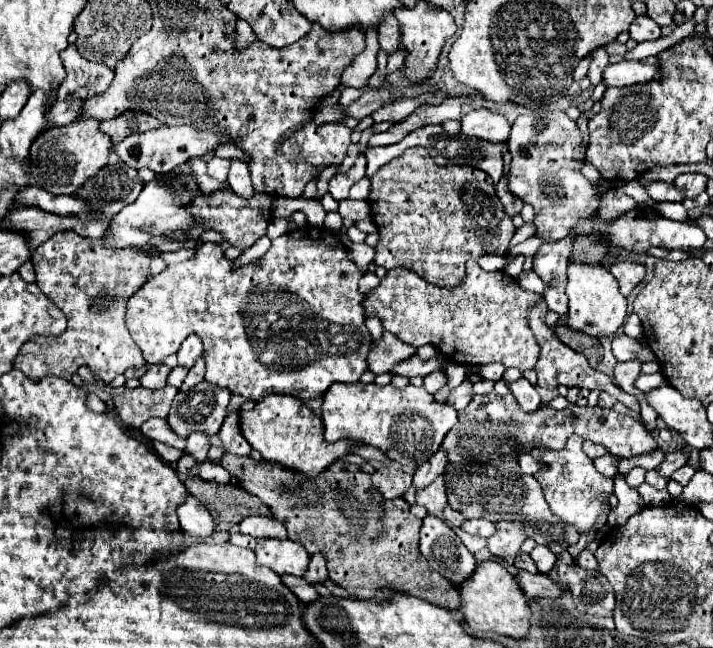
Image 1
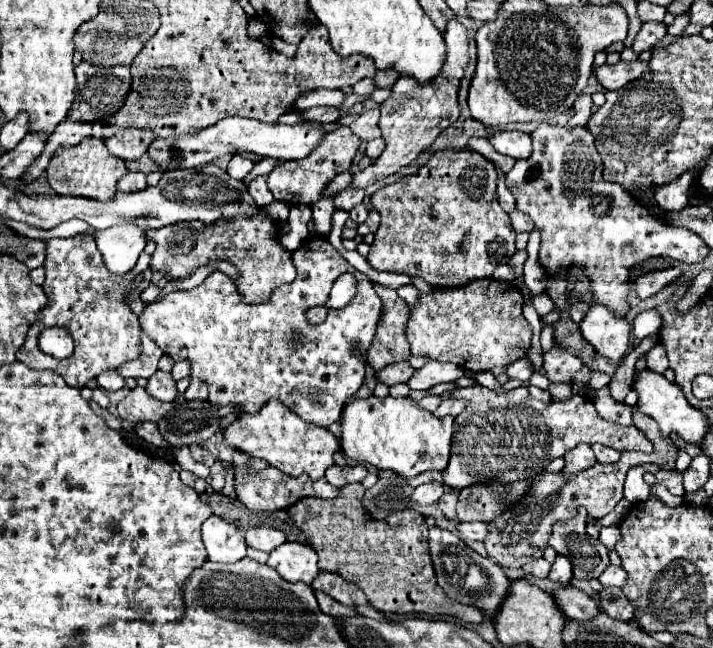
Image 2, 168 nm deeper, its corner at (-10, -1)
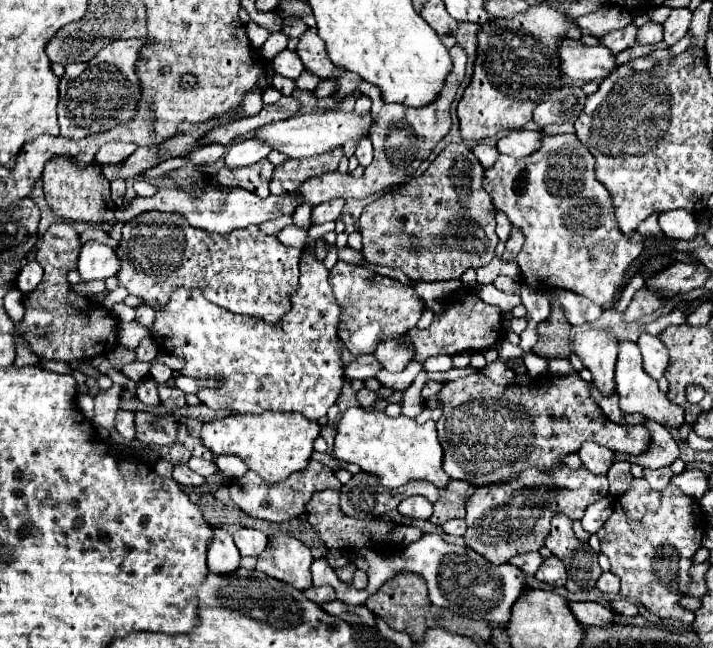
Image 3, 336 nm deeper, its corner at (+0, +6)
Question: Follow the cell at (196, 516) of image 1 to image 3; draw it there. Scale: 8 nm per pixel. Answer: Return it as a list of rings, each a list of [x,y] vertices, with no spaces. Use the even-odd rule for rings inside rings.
[[[215,527],[213,533],[215,533],[215,537],[213,537],[213,543],[209,543],[207,567],[215,575],[231,575],[239,569],[241,555],[239,555],[231,535],[225,529]]]

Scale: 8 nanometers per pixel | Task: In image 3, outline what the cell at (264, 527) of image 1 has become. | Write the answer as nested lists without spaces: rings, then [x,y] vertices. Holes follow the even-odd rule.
[[[237,529],[235,533],[233,533],[233,541],[235,541],[235,545],[237,545],[237,549],[239,549],[239,553],[241,555],[253,555],[253,557],[257,557],[265,547],[267,547],[267,535],[265,533],[261,533],[261,531],[257,531],[257,529]]]

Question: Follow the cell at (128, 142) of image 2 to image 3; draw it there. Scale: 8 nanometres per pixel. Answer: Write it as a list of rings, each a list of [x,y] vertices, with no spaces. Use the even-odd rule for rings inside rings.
[[[107,143],[105,147],[101,147],[101,151],[97,151],[93,163],[97,163],[99,167],[119,165],[119,163],[123,163],[135,149],[137,149],[135,143]]]

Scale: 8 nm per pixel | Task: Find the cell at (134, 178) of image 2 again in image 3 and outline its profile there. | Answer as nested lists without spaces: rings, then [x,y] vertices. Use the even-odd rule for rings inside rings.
[[[117,179],[111,183],[111,199],[117,207],[123,205],[123,197],[125,197],[125,181],[123,179]]]

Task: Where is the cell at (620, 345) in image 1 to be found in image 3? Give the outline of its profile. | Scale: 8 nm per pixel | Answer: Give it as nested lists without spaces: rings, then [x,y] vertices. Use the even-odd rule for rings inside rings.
[[[643,333],[637,341],[641,353],[643,353],[643,369],[653,377],[653,379],[661,379],[669,367],[669,351],[667,347],[661,343],[659,337],[647,335]]]

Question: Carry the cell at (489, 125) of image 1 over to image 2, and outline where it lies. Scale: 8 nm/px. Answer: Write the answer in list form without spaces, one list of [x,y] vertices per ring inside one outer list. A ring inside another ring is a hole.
[[[503,130],[489,136],[493,148],[513,158],[527,158],[531,154],[531,136],[519,130]]]

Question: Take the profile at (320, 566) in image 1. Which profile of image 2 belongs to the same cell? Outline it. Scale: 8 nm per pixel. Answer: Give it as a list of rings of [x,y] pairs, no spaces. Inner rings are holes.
[[[323,570],[319,574],[319,578],[315,578],[315,582],[311,584],[313,590],[323,590],[327,592],[331,598],[339,600],[341,604],[349,604],[349,606],[357,606],[357,604],[365,604],[367,598],[363,596],[363,592],[353,584],[347,582],[345,578],[341,578],[335,572],[327,572]]]

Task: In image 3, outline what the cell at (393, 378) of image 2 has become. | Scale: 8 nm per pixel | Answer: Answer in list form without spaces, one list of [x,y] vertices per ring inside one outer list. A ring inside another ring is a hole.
[[[371,355],[355,357],[351,363],[345,365],[345,377],[349,379],[369,379],[377,375],[377,361],[373,361]]]

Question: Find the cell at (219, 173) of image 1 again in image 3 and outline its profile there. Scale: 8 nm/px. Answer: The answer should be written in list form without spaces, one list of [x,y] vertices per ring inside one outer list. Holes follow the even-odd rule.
[[[245,139],[245,141],[239,141],[239,143],[233,143],[225,155],[225,165],[227,167],[245,167],[245,165],[253,165],[257,163],[259,159],[267,157],[269,151],[273,147],[269,143],[265,143],[263,139]]]

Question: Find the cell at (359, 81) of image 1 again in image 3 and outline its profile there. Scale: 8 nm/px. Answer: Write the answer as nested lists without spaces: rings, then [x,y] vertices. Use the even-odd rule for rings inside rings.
[[[325,79],[325,81],[319,81],[319,85],[315,87],[315,91],[313,91],[313,95],[317,97],[317,99],[321,99],[321,97],[329,97],[331,93],[335,91],[335,81],[331,79]]]

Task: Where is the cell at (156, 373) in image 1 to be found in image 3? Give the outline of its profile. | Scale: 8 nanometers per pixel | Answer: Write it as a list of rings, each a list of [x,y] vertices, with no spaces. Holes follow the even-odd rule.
[[[145,377],[139,381],[139,389],[137,389],[137,397],[143,405],[147,407],[157,407],[159,405],[159,395],[157,395],[157,385],[151,377]]]

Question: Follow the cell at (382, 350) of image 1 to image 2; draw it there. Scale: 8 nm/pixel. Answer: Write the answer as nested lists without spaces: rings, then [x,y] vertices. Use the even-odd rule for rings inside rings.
[[[375,284],[375,290],[383,300],[385,316],[377,326],[377,334],[371,342],[371,350],[367,352],[367,362],[373,366],[373,370],[383,370],[391,362],[403,362],[409,360],[411,356],[409,342],[405,338],[409,306],[391,288]]]

